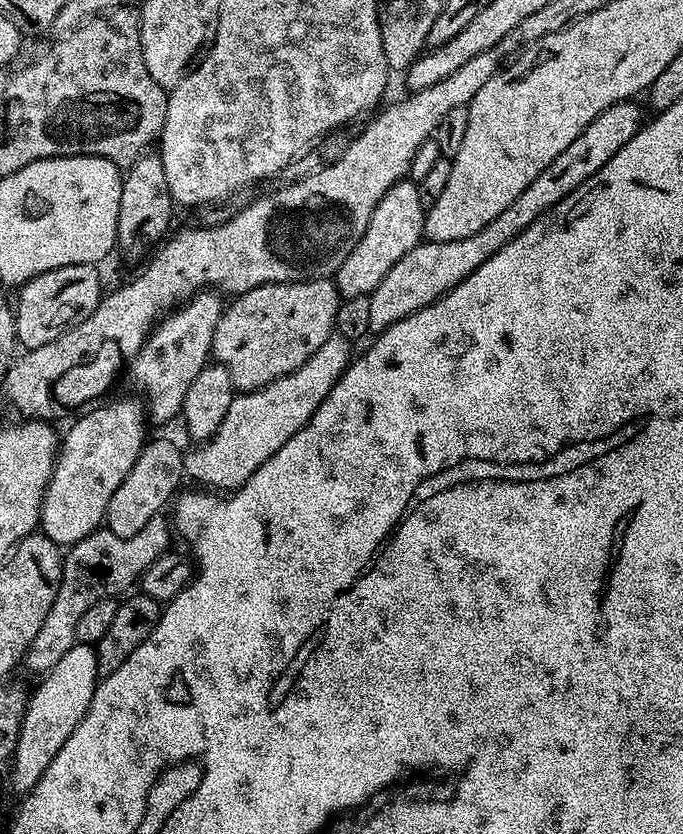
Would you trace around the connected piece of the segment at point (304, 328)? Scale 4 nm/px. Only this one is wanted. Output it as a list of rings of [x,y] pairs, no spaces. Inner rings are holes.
[[[305,278],[303,280],[286,280],[281,284],[263,284],[249,292],[241,292],[235,297],[233,304],[229,303],[225,307],[224,312],[220,315],[218,326],[214,330],[214,338],[212,339],[211,355],[215,357],[219,363],[223,364],[231,372],[231,378],[235,382],[237,389],[251,390],[261,388],[262,385],[274,382],[278,378],[282,378],[286,374],[290,374],[294,370],[298,370],[298,366],[302,366],[302,362],[306,362],[306,358],[310,358],[310,354],[314,354],[314,350],[318,350],[318,346],[322,346],[322,342],[326,342],[326,338],[334,335],[336,326],[336,315],[338,314],[338,306],[341,302],[340,291],[336,289],[335,279],[316,280],[317,278]]]

